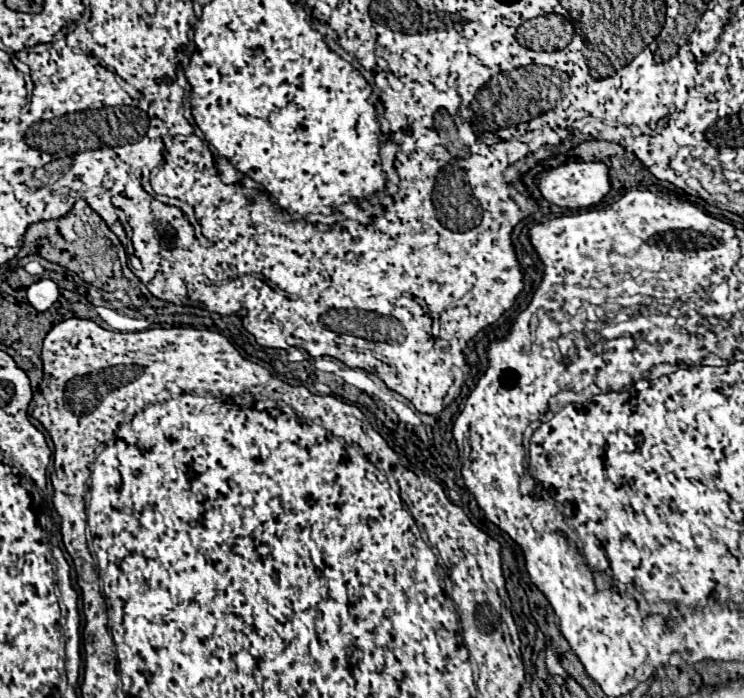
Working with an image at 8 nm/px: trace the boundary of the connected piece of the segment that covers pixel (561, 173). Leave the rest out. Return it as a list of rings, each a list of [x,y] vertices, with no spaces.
[[[566,162],[562,166],[538,172],[534,176],[534,184],[544,200],[570,210],[594,206],[610,192],[610,178],[604,162]]]

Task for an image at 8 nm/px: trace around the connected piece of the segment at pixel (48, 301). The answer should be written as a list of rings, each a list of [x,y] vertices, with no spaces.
[[[38,280],[28,288],[28,302],[38,312],[46,312],[56,300],[58,300],[58,286],[52,280]]]

